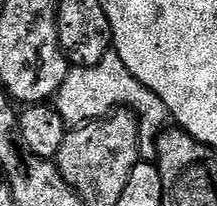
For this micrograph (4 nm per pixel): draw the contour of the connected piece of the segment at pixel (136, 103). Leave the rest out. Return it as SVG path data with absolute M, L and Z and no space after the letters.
M110 49L94 67L73 67L57 90L55 106L67 125L90 123L92 119L104 119L113 114L115 109L128 109L136 114L139 141L141 142L141 159L146 163L156 163L157 142L163 132L170 126L171 116L167 105L147 89L123 65L117 52Z

